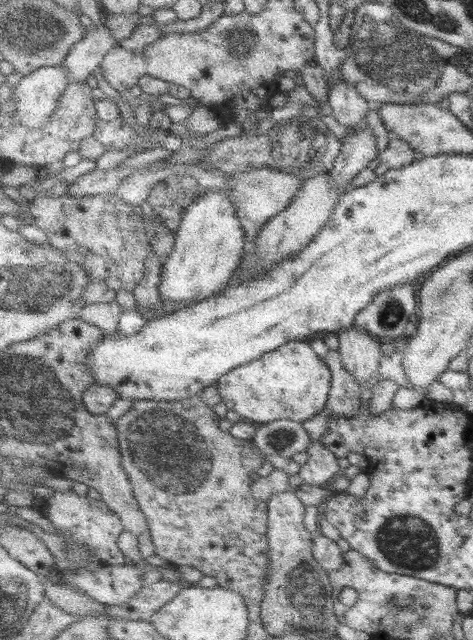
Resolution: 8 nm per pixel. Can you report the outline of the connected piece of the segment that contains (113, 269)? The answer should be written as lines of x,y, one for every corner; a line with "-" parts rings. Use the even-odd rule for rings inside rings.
40,194
35,198
33,211
35,226
47,232
49,242
57,249
66,251
72,261
85,266
91,284
104,283
115,291
135,291
146,276
150,263
152,237
146,229
146,213
143,206
128,204
119,194
99,194
96,196
70,196
49,198

